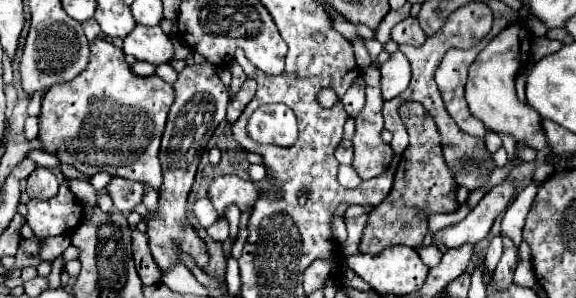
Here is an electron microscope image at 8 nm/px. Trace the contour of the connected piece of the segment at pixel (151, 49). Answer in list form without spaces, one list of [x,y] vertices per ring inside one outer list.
[[[137,26],[123,40],[123,52],[135,56],[137,60],[151,62],[153,66],[161,66],[173,60],[173,44],[159,26]]]

